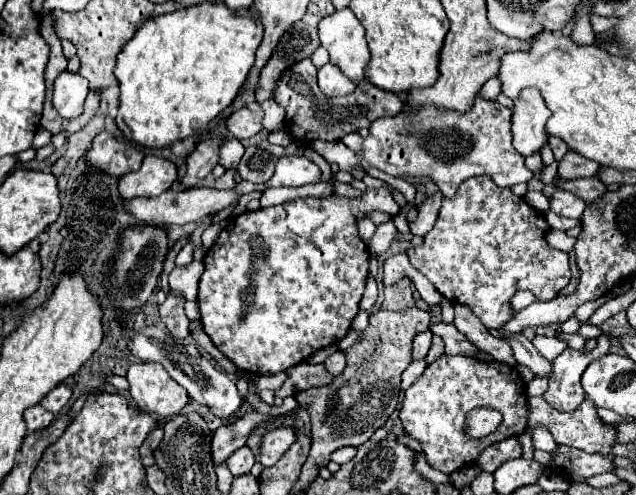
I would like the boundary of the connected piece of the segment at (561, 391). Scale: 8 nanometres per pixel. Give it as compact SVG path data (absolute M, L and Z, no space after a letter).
M600 335L598 345L590 351L574 351L574 349L564 349L554 361L554 373L548 391L544 393L544 399L558 411L574 411L582 401L584 401L584 389L580 385L580 377L584 369L596 361L598 357L610 353L610 337Z

